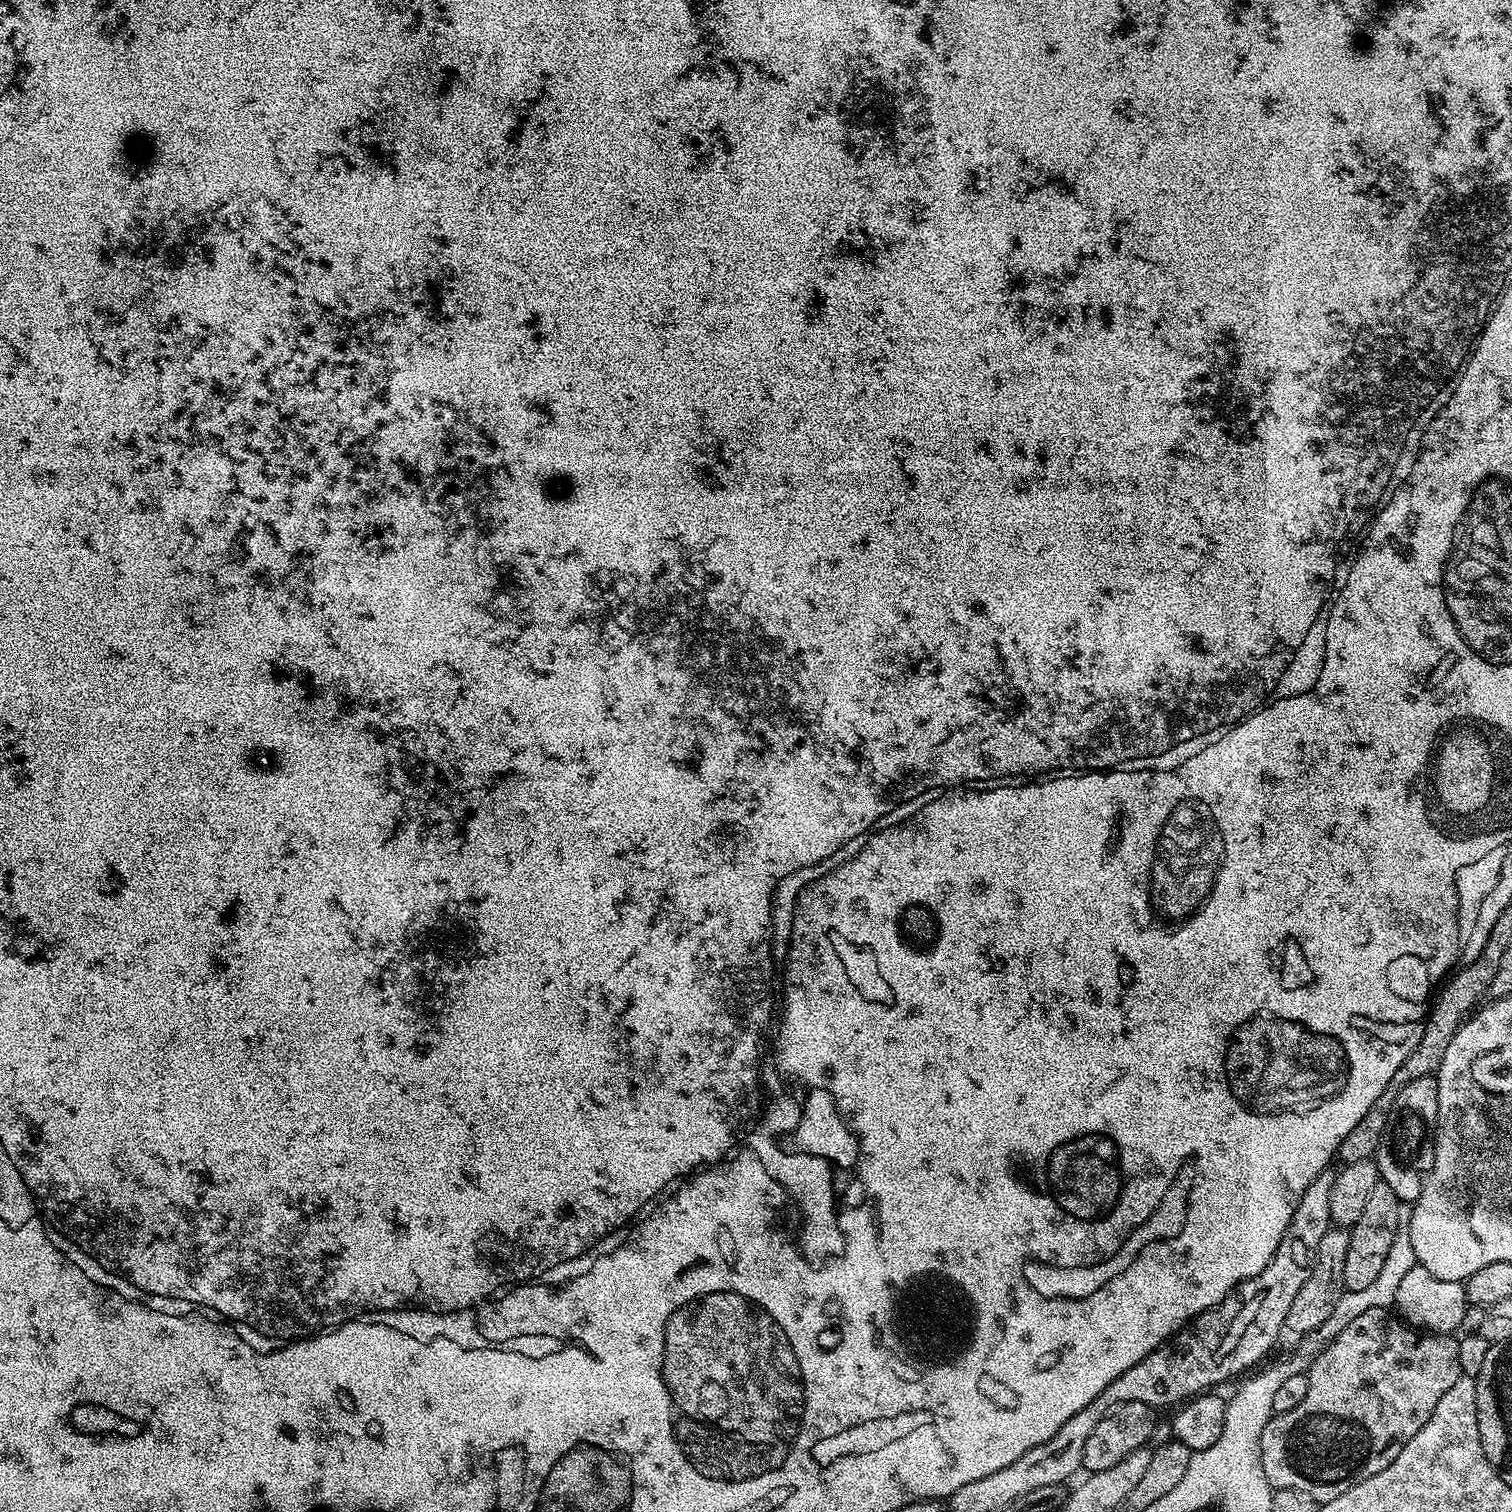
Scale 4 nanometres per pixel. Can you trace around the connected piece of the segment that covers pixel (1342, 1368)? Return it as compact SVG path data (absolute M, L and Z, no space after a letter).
M1375 1308L1366 1310L1366 1314L1358 1314L1358 1318L1354 1318L1354 1322L1350 1322L1350 1326L1343 1328L1337 1336L1332 1337L1323 1345L1325 1348L1317 1354L1316 1361L1313 1364L1311 1361L1307 1365L1308 1385L1306 1386L1306 1398L1302 1403L1299 1406L1294 1406L1294 1410L1275 1413L1272 1420L1266 1422L1266 1430L1262 1430L1260 1439L1262 1470L1266 1470L1266 1478L1272 1484L1273 1489L1306 1490L1306 1494L1313 1496L1317 1502L1323 1502L1338 1498L1338 1494L1346 1494L1346 1490L1350 1490L1350 1486L1378 1474L1378 1470L1386 1470L1386 1466L1390 1466L1390 1462L1394 1462L1394 1458L1398 1458L1402 1446L1406 1442L1410 1442L1410 1438L1414 1438L1414 1434L1418 1434L1418 1430L1422 1430L1422 1426L1426 1426L1426 1422L1430 1418L1430 1414L1434 1414L1434 1406L1438 1406L1442 1394L1446 1394L1446 1390L1450 1390L1450 1386L1454 1386L1454 1382L1458 1382L1458 1378L1462 1374L1458 1362L1459 1345L1459 1339L1455 1335L1433 1334L1412 1327L1411 1324L1405 1323L1399 1315L1393 1314L1387 1308Z

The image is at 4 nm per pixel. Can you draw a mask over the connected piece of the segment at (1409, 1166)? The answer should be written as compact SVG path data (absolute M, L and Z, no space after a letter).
M1435 1076L1414 1078L1396 1092L1388 1129L1380 1138L1374 1157L1382 1183L1390 1186L1402 1202L1414 1202L1422 1194L1424 1180L1434 1166L1436 1127L1438 1126L1438 1082Z

